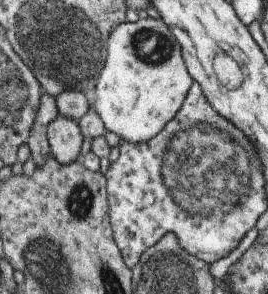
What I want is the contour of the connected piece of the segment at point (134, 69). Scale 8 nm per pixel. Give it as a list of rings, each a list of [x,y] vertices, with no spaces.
[[[147,17],[134,23],[125,21],[116,26],[108,38],[106,60],[95,82],[95,90],[90,95],[90,108],[93,106],[97,110],[105,128],[117,134],[124,147],[127,147],[127,142],[131,142],[130,147],[134,147],[157,136],[165,124],[177,116],[194,80],[185,66],[179,42],[162,20]]]

